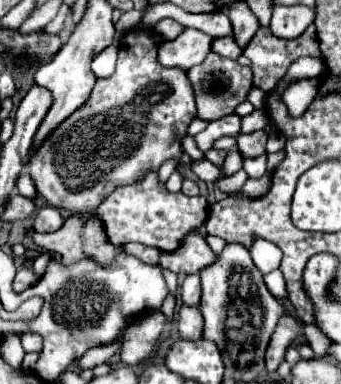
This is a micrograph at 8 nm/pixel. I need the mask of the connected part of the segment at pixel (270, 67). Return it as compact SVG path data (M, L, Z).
M315 25L307 27L305 35L299 37L299 39L293 39L293 41L279 39L279 37L271 35L269 29L261 27L261 29L255 33L255 37L251 39L251 43L245 47L243 55L249 57L249 61L251 61L253 83L255 83L257 87L261 87L263 91L275 89L277 81L287 73L289 65L291 65L293 61L297 61L299 57L319 57L319 59L323 61L323 55L321 55L321 51L319 51L319 43L317 43L317 35L315 35Z

